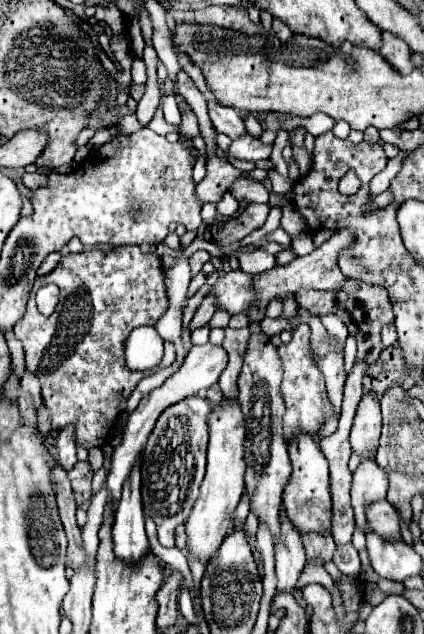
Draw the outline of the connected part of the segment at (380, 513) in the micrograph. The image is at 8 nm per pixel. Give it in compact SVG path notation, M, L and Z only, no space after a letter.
M379 499L367 505L367 525L371 531L387 539L397 539L401 535L399 517L387 499Z

